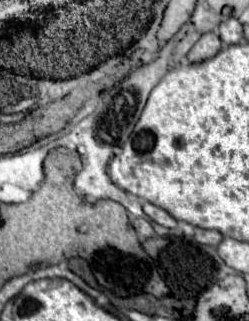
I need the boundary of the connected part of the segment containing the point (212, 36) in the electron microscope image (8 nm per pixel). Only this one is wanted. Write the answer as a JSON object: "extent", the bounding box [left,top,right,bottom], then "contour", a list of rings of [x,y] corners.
{"extent":[188,31,222,63],"contour":[[[214,31],[204,33],[204,35],[196,41],[196,45],[190,49],[190,53],[188,53],[188,61],[190,61],[190,63],[206,61],[206,59],[214,57],[220,49],[222,49],[222,41],[220,41],[220,37],[218,37]]]}

